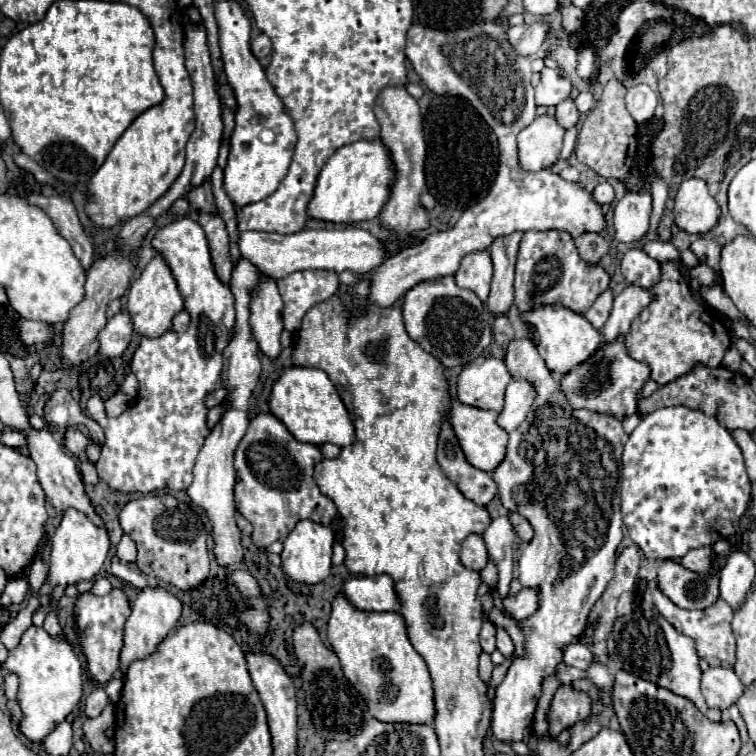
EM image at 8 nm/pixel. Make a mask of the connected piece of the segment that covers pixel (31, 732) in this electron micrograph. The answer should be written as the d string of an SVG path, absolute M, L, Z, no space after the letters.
M32 624L30 630L24 632L20 646L8 652L8 660L4 664L8 670L14 670L20 678L18 704L24 712L24 720L20 722L20 730L30 740L44 740L52 728L62 722L70 712L76 710L82 698L82 662L74 644L68 642L66 636L54 638L42 627Z

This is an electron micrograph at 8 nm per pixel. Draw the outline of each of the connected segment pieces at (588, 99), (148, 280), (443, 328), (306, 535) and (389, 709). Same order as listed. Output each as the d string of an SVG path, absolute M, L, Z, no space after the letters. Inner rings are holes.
M580 92L580 96L576 98L576 106L578 106L578 110L580 110L582 114L586 114L586 112L594 106L594 96L592 96L592 92Z
M156 254L150 264L142 270L140 278L136 278L128 290L128 302L126 302L126 310L132 316L134 322L134 332L142 334L142 336L160 336L166 330L170 330L172 326L172 316L178 314L182 310L182 294L178 290L176 278L170 270L170 266L166 264L166 260L162 258L162 254Z
M452 276L416 284L404 294L402 312L408 336L446 368L474 362L478 356L482 356L492 340L492 326L484 304L470 290L456 286Z
M308 520L298 522L294 530L288 534L288 538L284 540L284 550L280 554L284 572L296 582L304 582L304 584L322 582L330 574L330 568L332 568L334 542L336 542L336 536L330 526L320 526L318 522L308 522Z
M342 594L332 604L328 642L342 662L344 676L366 700L370 714L380 722L428 724L434 720L432 680L424 658L412 648L398 612L360 612Z

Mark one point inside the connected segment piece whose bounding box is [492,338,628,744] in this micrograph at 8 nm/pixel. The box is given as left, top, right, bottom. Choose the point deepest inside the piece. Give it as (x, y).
(563, 475)

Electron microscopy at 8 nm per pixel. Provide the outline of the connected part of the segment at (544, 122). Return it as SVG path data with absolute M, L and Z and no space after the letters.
M542 114L518 134L518 154L524 170L550 168L562 150L564 128L554 116Z

